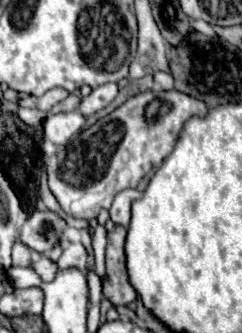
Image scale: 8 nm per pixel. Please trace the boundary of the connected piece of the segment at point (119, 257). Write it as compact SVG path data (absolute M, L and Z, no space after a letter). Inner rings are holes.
M116 225L116 229L108 233L106 277L102 281L102 287L104 287L104 297L114 307L128 305L128 303L136 301L136 291L128 283L128 273L126 273L124 239L126 239L126 229L122 225Z

